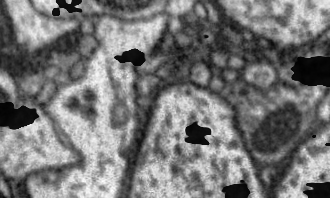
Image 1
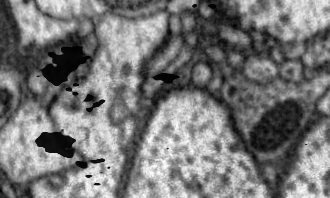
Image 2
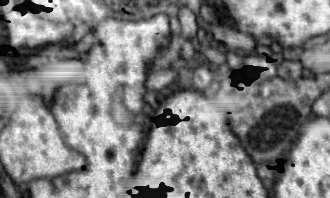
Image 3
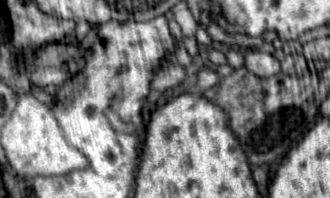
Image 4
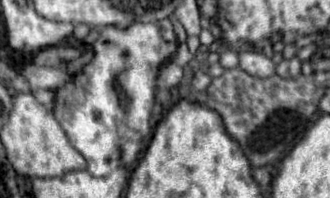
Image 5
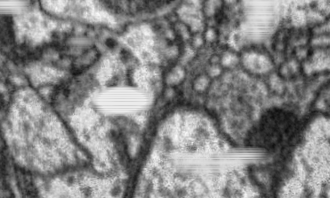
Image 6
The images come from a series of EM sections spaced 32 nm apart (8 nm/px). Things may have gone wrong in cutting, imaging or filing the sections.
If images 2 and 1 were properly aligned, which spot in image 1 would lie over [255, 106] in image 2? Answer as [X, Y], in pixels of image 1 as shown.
[255, 108]

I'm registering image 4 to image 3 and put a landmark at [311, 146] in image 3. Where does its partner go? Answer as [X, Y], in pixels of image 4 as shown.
[311, 149]

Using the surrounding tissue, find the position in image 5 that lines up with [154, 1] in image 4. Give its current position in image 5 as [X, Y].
[158, 2]

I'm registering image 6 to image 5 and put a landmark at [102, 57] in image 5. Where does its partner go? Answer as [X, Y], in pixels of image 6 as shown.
[103, 57]

